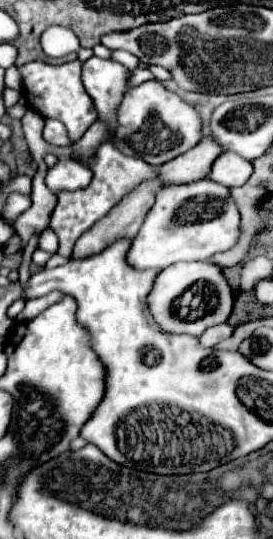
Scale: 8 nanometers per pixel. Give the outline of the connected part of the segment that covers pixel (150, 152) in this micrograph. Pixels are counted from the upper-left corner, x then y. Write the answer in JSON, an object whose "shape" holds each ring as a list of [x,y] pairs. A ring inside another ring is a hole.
{"shape":[[[145,81],[143,85],[131,87],[119,109],[117,109],[117,129],[113,145],[129,157],[139,157],[149,165],[163,165],[189,149],[193,149],[201,139],[201,119],[197,111],[185,103],[175,93],[163,89],[159,81]]]}

